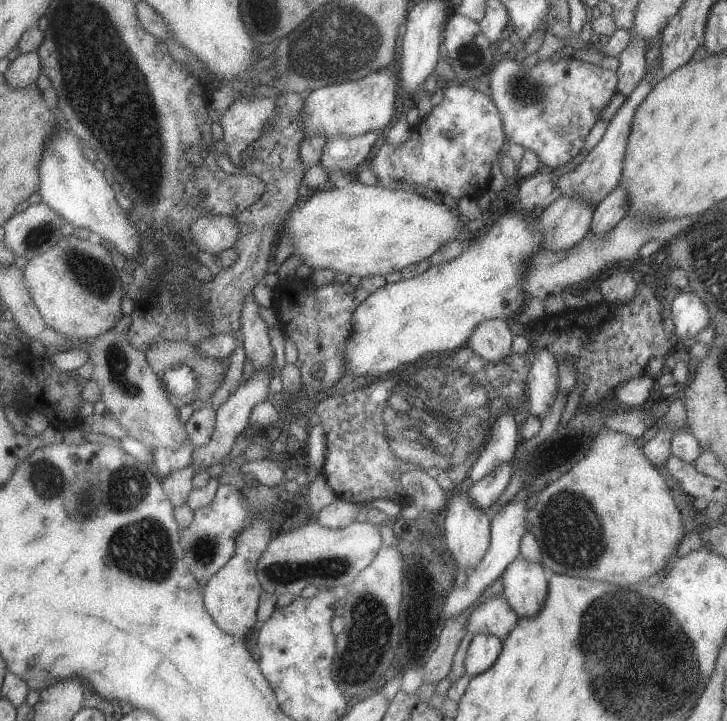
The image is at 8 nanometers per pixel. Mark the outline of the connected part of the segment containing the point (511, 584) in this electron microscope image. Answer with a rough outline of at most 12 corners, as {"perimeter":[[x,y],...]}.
{"perimeter":[[518,555],[501,574],[518,618],[547,598],[544,566]]}

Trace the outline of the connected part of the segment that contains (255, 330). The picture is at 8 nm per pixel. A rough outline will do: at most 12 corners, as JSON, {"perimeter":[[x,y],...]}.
{"perimeter":[[252,291],[243,296],[239,334],[253,368],[274,366],[267,327]]}

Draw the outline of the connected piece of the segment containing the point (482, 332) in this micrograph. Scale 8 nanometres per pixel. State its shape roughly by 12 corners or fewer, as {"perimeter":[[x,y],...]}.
{"perimeter":[[503,319],[483,320],[466,346],[479,361],[498,362],[511,353]]}

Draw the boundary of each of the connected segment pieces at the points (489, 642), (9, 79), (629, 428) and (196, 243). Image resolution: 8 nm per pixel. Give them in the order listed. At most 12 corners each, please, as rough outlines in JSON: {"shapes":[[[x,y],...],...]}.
{"shapes":[[[475,634],[465,655],[465,675],[485,672],[499,656],[497,636]],[[37,52],[19,54],[3,80],[11,88],[29,88],[41,73]],[[651,410],[615,412],[605,429],[640,437],[656,421]],[[206,215],[189,224],[195,250],[235,246],[235,215]]]}

